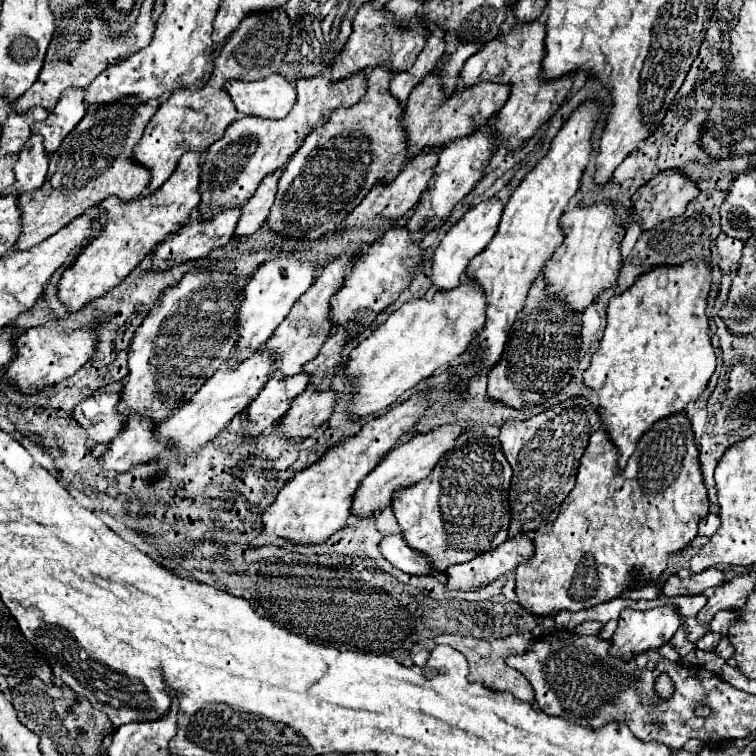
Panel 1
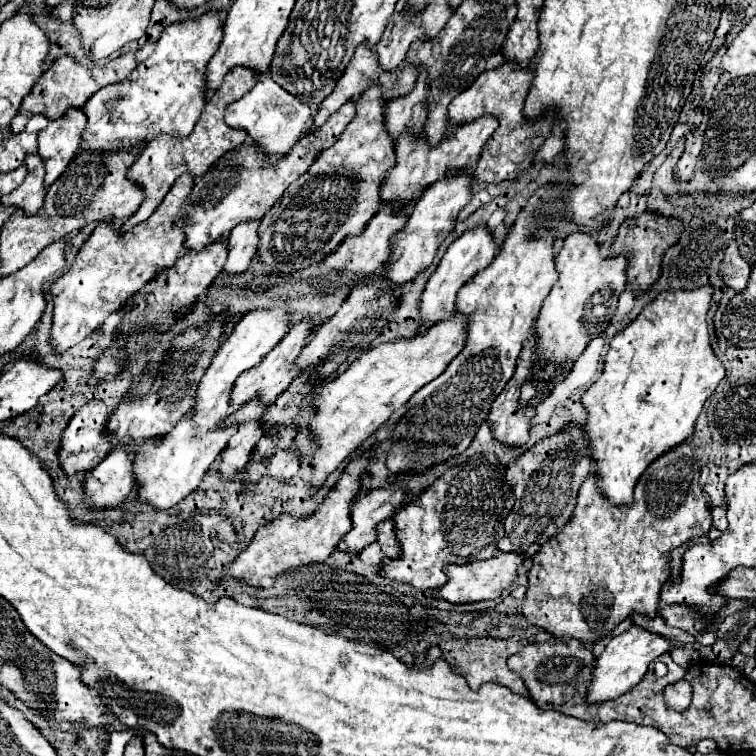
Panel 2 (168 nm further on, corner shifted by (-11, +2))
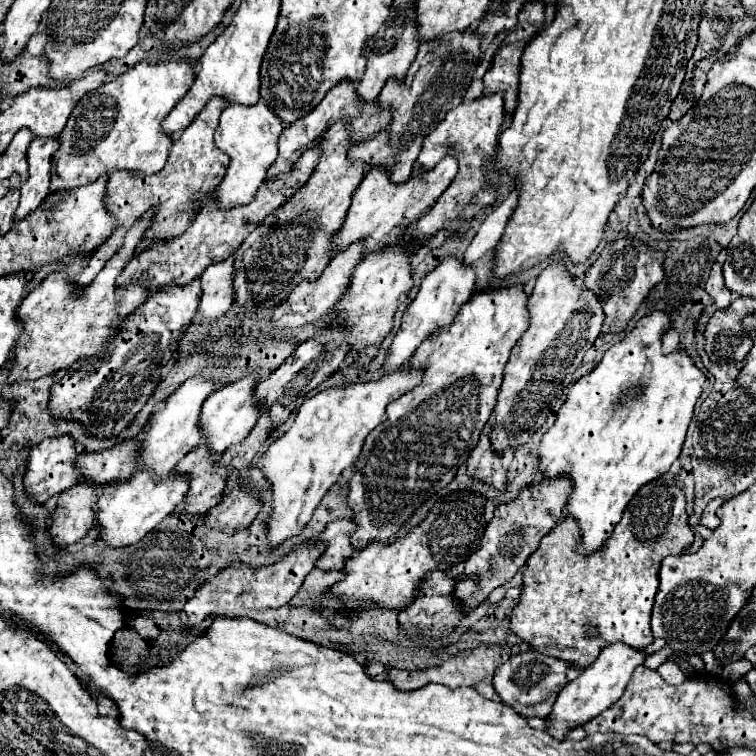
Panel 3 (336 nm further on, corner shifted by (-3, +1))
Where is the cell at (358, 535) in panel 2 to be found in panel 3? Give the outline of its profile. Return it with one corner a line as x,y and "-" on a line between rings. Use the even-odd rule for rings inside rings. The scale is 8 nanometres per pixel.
336,519
326,525
326,529
318,535
318,539
326,541
328,547
318,559
318,567
324,571
340,569
348,557
352,557
354,549
350,543
352,533
356,531
356,523
352,519

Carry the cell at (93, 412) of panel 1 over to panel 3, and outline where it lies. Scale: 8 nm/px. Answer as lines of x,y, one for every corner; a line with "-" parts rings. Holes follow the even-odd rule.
68,433
58,437
48,437
32,447
28,469
24,475
24,487
28,495
32,495
38,503
48,501
50,497
76,485
78,481
80,481
80,473
76,473
76,439
68,437

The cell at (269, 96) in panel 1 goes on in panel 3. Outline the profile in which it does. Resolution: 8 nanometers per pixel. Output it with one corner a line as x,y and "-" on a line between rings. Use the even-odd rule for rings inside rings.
256,103
250,107
244,105
228,105
222,115
220,123
216,127
216,145
230,155
230,165
228,171
216,189
218,201
222,207
236,207
236,205
246,205
254,199
256,189
266,181
268,169
278,157
278,137
284,131
284,123
280,123
280,117
276,117
274,109

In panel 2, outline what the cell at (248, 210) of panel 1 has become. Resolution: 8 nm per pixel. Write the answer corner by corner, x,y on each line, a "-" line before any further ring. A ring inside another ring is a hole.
260,220
256,224
238,224
232,234
228,236
228,260
222,268
224,274
228,276
238,276
244,274
256,254
256,228
260,226

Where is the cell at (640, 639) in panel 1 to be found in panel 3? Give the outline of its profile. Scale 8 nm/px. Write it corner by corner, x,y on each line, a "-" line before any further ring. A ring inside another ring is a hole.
612,643
608,647
604,647
600,651
600,655
596,657
596,661
592,665
588,665
580,677
576,677
574,681
570,681
560,693
558,693
558,699
554,703
554,709
550,713
550,717
546,719
548,721
548,733
554,737
554,739
564,739
566,731
570,727
576,727
576,725
582,725
586,721
590,721
592,717
596,717
598,713
602,713
604,709
608,709
612,703
616,703
628,681
632,679
632,673
638,665
642,665
646,659
646,653
640,651
640,649
632,649
630,645
622,645
622,643

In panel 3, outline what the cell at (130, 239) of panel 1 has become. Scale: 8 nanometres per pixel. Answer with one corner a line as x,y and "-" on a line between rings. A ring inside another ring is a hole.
148,209
148,213
144,213
144,217
140,217
132,225
132,229
126,233
120,251
104,265
104,269
96,275
90,285
78,287
66,281
64,273
58,271
48,275
34,291
30,291
30,295
18,307
18,317
24,319
24,333
16,341
16,363
10,371
8,381
36,379
66,367
80,369
80,365
88,357
102,355
106,339
112,337
124,317
130,315
148,297
148,291
140,289
140,285
124,285
124,289
116,287
116,277
122,273
124,265
134,257
136,247
152,221
152,213
156,213
156,209

